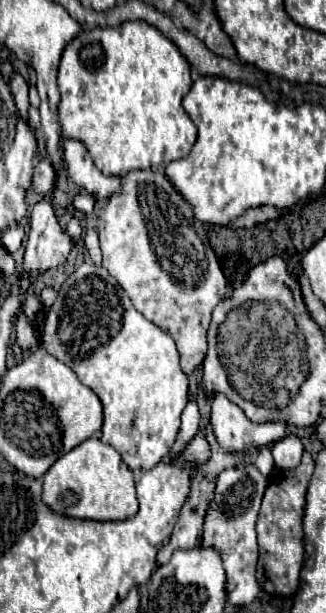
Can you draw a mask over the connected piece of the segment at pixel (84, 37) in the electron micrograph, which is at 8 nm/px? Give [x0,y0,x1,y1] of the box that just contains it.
[57,22,197,176]

